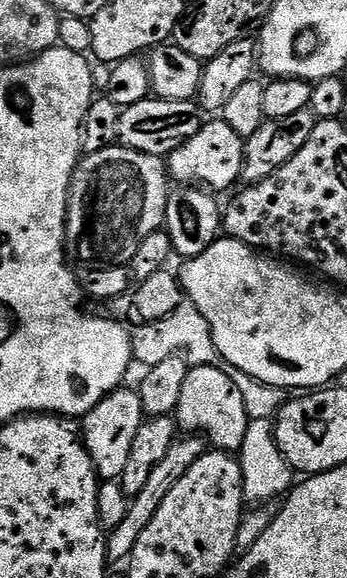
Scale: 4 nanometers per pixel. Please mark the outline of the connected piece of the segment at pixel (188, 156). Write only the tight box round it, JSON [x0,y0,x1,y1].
[165,118,245,194]

